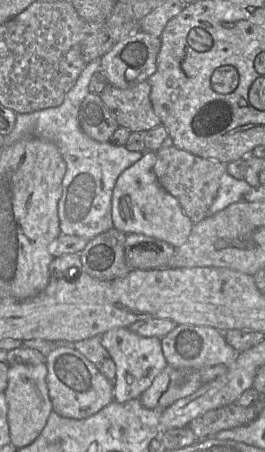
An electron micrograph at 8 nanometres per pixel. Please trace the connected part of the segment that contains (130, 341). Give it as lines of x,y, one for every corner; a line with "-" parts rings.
115,328
102,334
100,340
116,366
113,395
114,400
119,403
132,399
139,400
140,396
151,386
154,379
168,366
159,338
142,337
129,328

